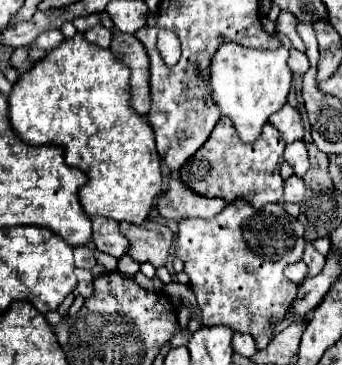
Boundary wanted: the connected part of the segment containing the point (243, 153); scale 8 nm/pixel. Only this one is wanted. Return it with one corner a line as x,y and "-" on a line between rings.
223,116
209,140
197,150
197,154
181,168
179,178
197,194
209,198
223,198
225,202
235,198
245,198
253,208
261,208
269,202
283,200
283,178
279,174
279,166
283,162
285,142
281,134
271,124
263,126
261,136
253,144
241,144
237,140
237,132
227,116

